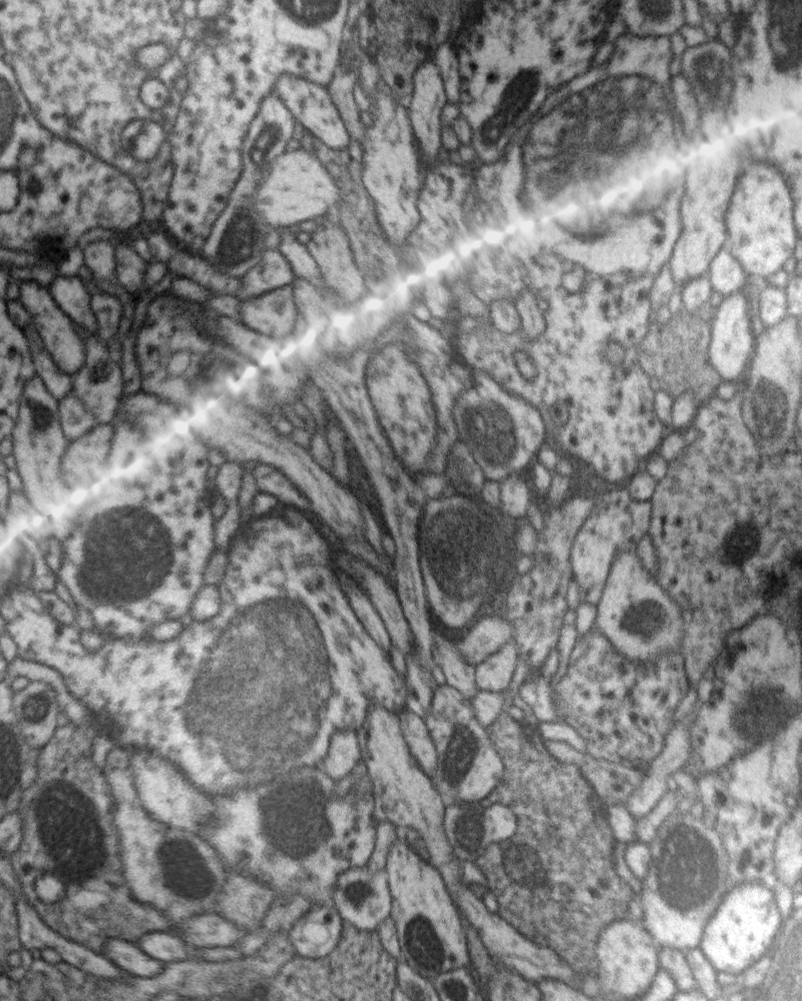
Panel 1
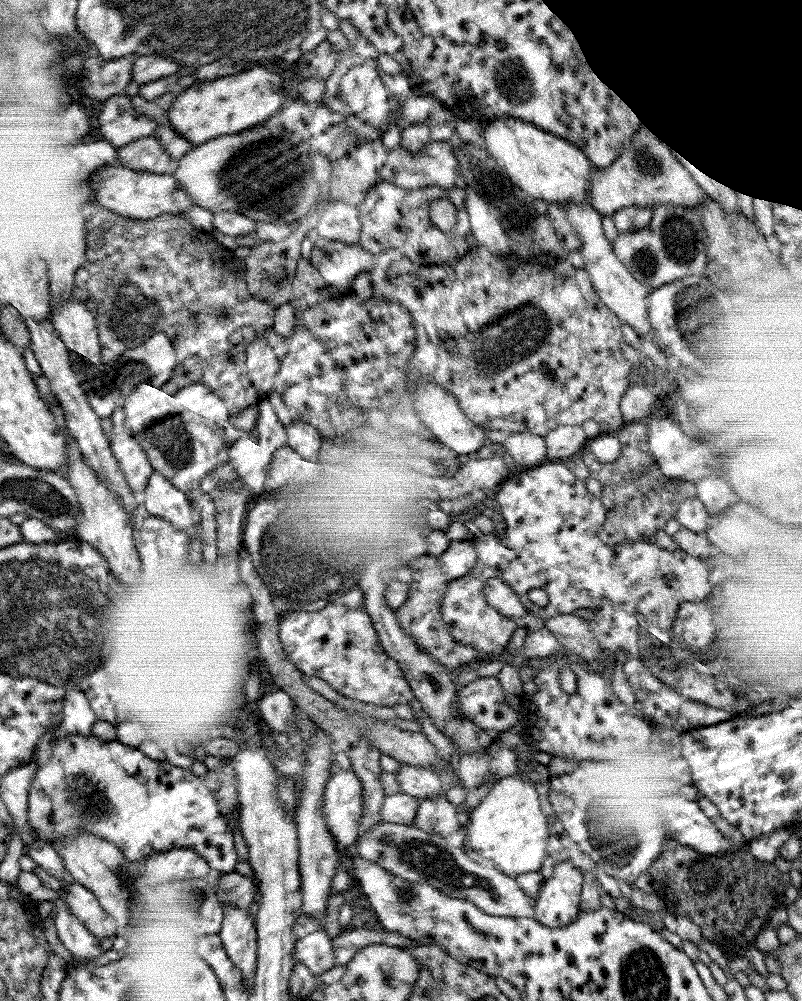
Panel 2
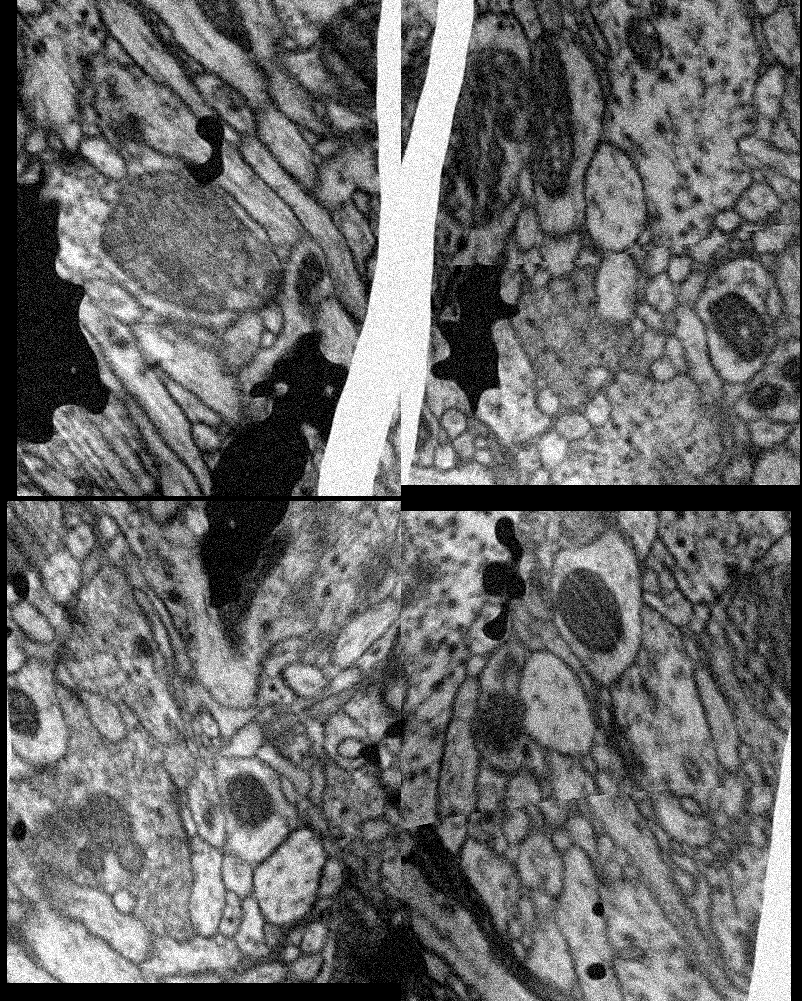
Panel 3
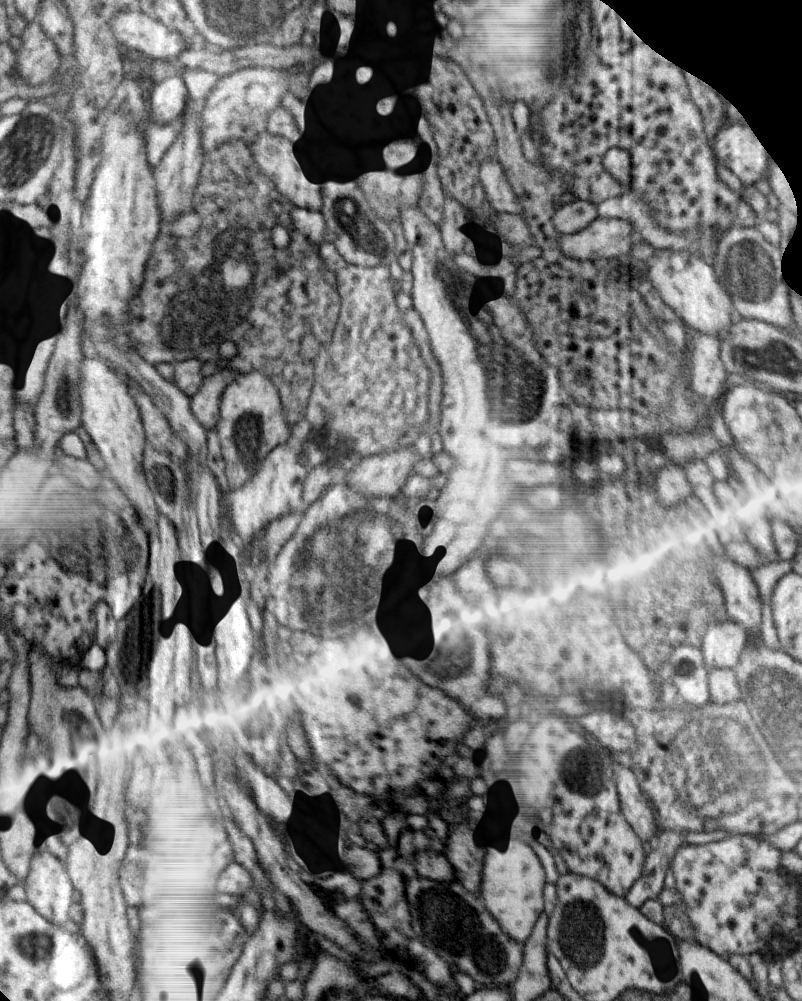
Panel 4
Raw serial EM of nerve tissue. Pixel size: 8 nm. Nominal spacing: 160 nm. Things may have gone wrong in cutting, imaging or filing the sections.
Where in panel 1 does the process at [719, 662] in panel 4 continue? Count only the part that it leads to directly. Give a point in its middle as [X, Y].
[726, 276]

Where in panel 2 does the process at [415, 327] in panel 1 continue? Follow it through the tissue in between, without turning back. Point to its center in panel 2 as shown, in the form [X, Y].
[419, 613]

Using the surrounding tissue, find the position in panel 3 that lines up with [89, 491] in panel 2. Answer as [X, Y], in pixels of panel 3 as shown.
[331, 292]

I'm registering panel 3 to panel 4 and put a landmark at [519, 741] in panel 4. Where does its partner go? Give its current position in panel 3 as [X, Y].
[716, 825]

